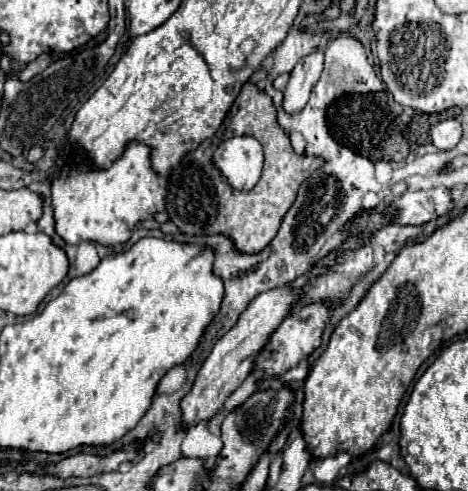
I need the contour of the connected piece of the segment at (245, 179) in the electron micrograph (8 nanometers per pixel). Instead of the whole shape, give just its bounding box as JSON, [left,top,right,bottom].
[212,135,262,191]

